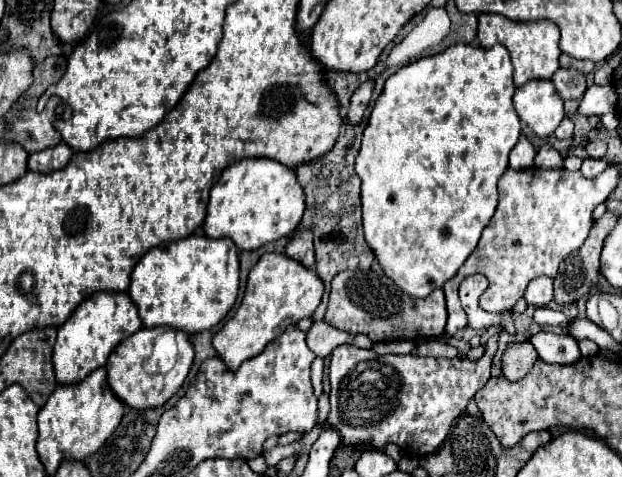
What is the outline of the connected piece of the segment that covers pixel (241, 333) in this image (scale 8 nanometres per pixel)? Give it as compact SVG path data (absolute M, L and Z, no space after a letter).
M264 253L248 275L246 295L236 315L212 339L216 355L230 371L238 369L242 361L260 355L264 347L282 335L290 325L296 325L304 317L312 317L320 305L322 293L324 285L314 271L306 269L284 253Z

